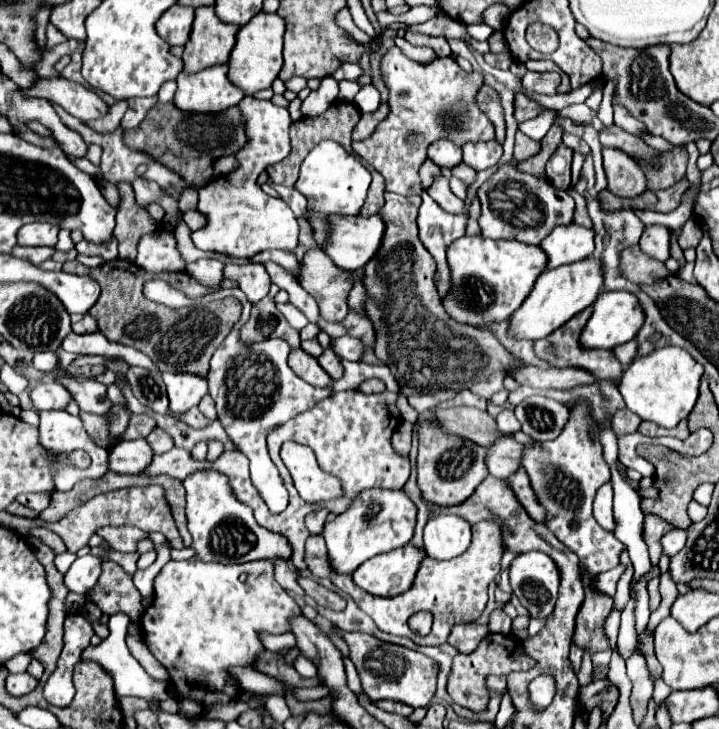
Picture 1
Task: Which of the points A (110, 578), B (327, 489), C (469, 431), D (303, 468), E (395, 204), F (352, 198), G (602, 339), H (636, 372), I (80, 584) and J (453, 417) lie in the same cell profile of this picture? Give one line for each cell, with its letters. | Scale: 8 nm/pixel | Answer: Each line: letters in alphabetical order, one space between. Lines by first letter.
A
B D
C J
E
F
G
H
I

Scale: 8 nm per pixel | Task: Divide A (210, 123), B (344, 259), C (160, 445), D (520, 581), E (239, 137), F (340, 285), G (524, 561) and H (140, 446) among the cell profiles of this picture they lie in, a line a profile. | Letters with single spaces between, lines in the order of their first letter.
A E
B
C
D G
F
H

